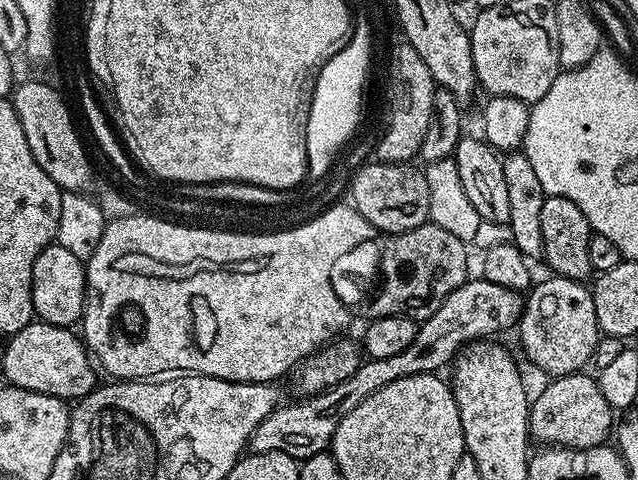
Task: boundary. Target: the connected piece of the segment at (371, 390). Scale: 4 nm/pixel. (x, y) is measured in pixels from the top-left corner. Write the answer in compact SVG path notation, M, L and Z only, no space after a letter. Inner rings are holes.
M468 278L444 302L440 302L440 310L418 324L416 338L400 354L389 358L366 358L359 363L356 371L344 382L332 386L314 396L298 398L295 404L283 403L256 426L250 436L248 445L251 453L283 452L299 462L312 458L316 454L327 451L336 434L336 426L344 418L344 414L352 414L364 398L376 394L388 382L396 382L396 378L408 378L412 374L437 373L451 363L454 357L471 342L482 342L494 338L497 332L506 332L517 325L522 316L523 293L512 290L508 286L496 286L496 282L488 282L481 278Z

